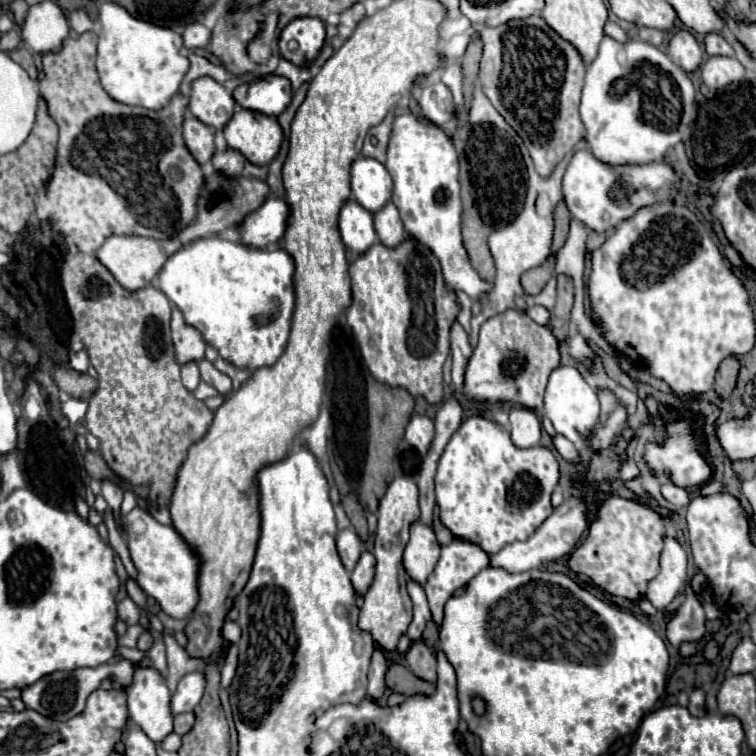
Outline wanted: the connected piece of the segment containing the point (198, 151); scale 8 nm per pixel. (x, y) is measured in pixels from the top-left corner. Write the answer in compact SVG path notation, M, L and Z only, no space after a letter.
M188 115L184 119L184 143L190 151L190 155L204 165L206 161L212 159L216 147L214 147L214 133L210 127L200 123L196 117Z

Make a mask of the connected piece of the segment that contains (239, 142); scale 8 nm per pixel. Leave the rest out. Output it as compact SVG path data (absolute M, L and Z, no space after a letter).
M236 109L224 127L224 137L228 145L242 151L250 163L266 165L280 149L282 129L274 117L250 109Z

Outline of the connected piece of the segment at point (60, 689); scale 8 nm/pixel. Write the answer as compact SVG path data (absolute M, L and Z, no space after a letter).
M104 663L92 669L74 669L74 671L56 671L50 673L46 677L42 677L40 681L28 685L22 689L20 699L26 703L28 709L34 709L46 717L54 717L54 719L72 719L74 715L84 711L86 699L92 691L96 691L102 683L102 679L112 675L112 665Z

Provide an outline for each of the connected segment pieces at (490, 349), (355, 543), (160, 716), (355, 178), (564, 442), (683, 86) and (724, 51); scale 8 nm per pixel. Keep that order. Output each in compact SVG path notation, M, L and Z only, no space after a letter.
M506 309L504 313L498 313L482 323L478 345L466 363L462 395L478 403L504 401L540 413L544 409L542 397L548 375L558 365L558 341L550 335L550 329L536 325L524 311Z
M342 529L338 531L336 535L336 549L338 549L338 555L346 567L346 571L350 573L358 559L360 559L360 553L362 553L362 541L358 539L356 531L354 529Z
M136 667L134 679L126 691L130 721L154 743L162 743L174 731L170 691L164 677L154 667Z
M356 159L352 163L352 195L370 213L380 211L392 197L392 179L376 159Z
M554 435L552 437L552 443L554 443L554 449L568 461L578 461L578 449L572 441L568 441L564 435Z
M604 35L596 59L586 67L584 89L580 99L580 117L586 125L586 141L596 159L608 165L626 165L626 163L658 163L664 159L666 151L682 141L684 129L690 119L686 113L694 109L694 85L664 51L658 47L628 39L624 43Z
M708 33L706 35L706 53L708 55L726 55L726 57L734 57L734 49L730 43L726 43L726 39L718 33Z

